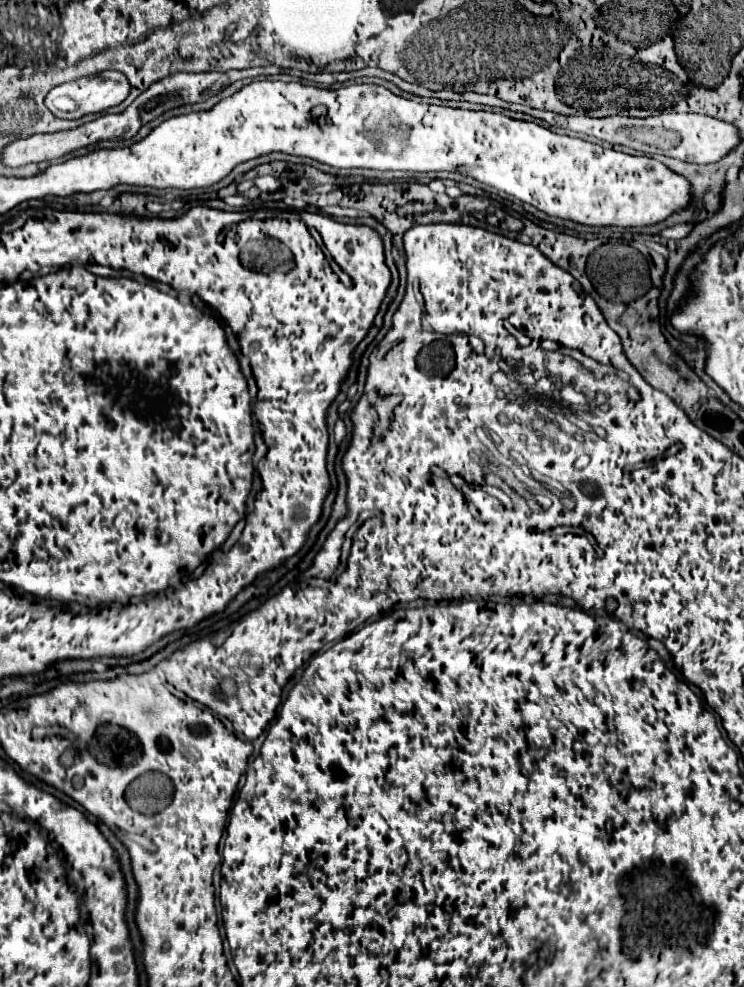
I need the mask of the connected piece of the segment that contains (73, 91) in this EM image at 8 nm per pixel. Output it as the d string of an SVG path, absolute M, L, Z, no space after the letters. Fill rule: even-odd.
M103 71L103 73L91 75L91 77L83 77L83 79L53 87L45 97L45 107L59 119L81 119L87 113L105 111L105 109L109 109L113 105L119 105L127 97L127 93L129 93L129 81L127 81L127 77L123 73L119 73L119 71ZM59 99L71 101L71 107L61 109Z

